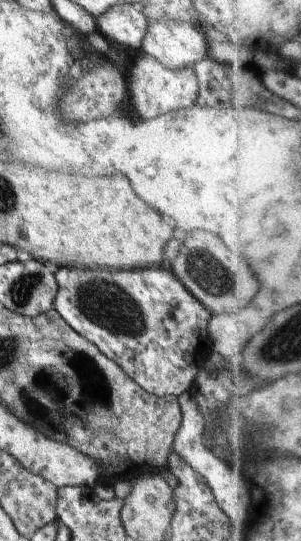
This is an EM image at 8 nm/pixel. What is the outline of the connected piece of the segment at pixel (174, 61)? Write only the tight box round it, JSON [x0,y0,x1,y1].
[142,18,209,68]

